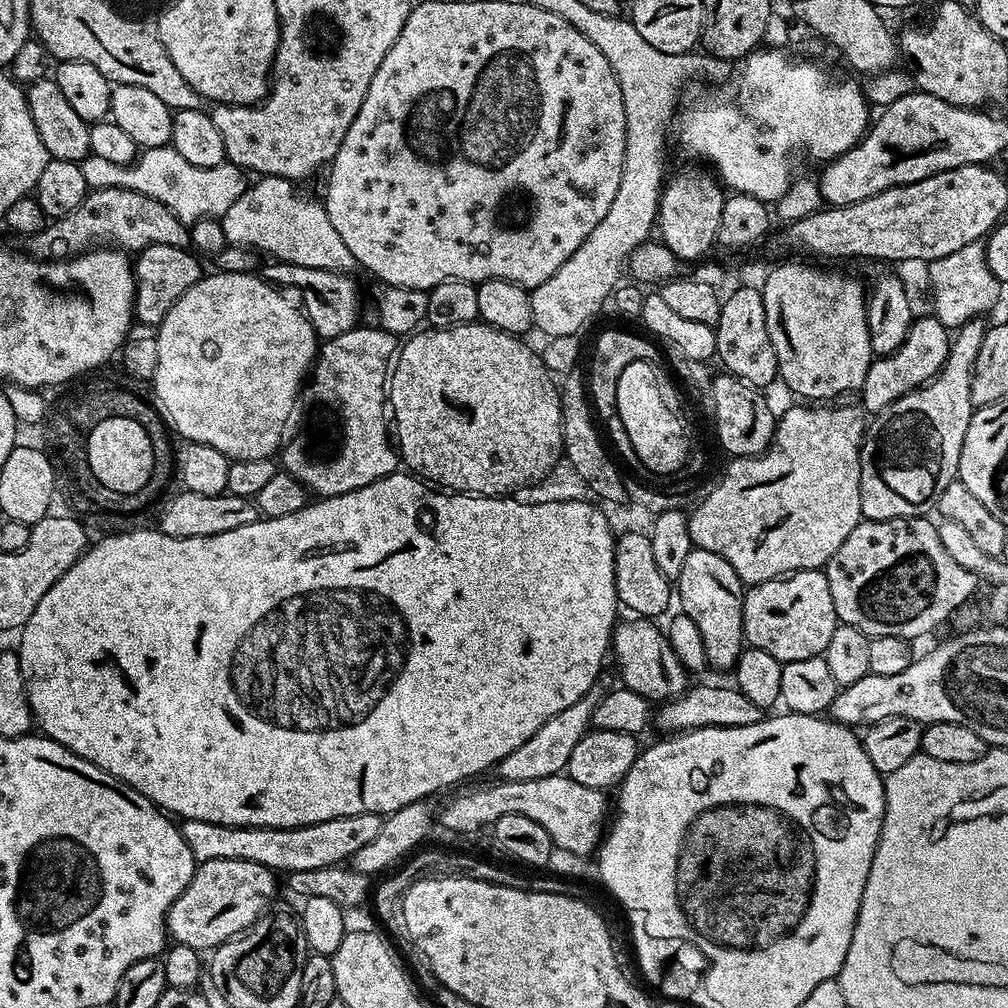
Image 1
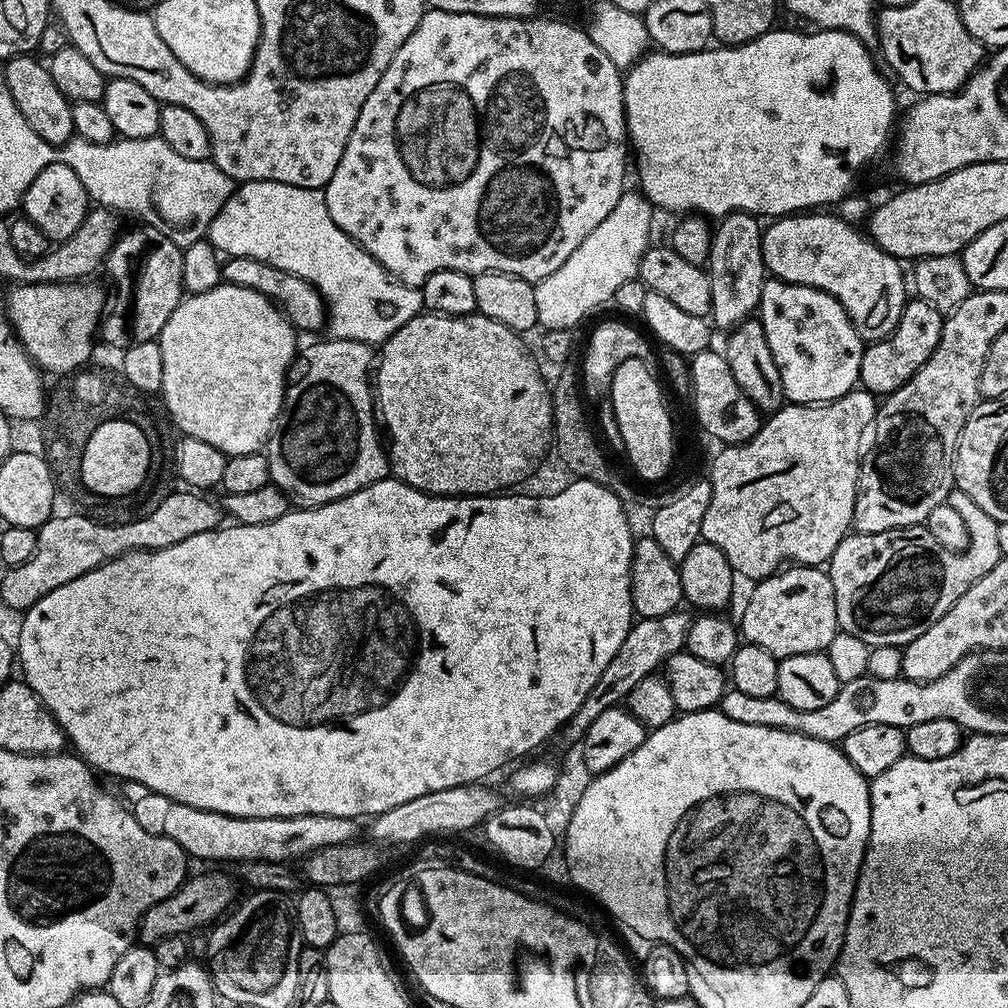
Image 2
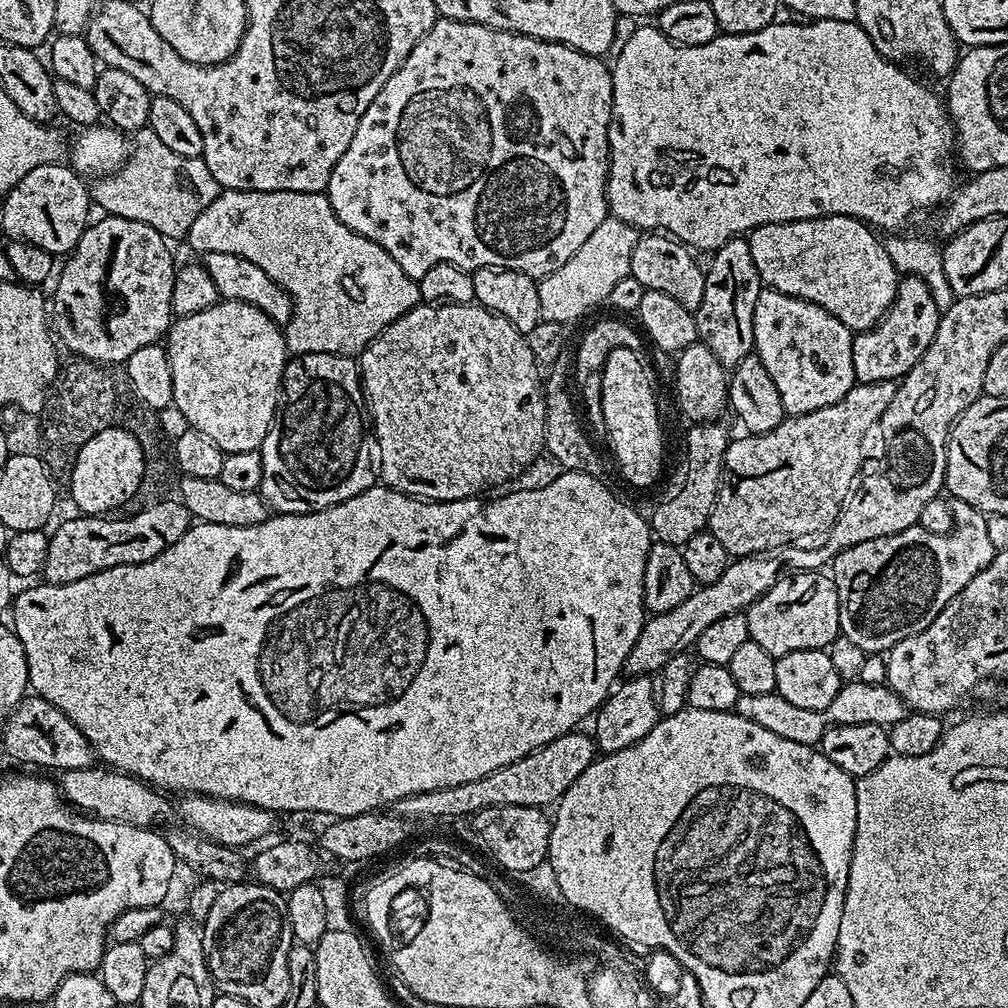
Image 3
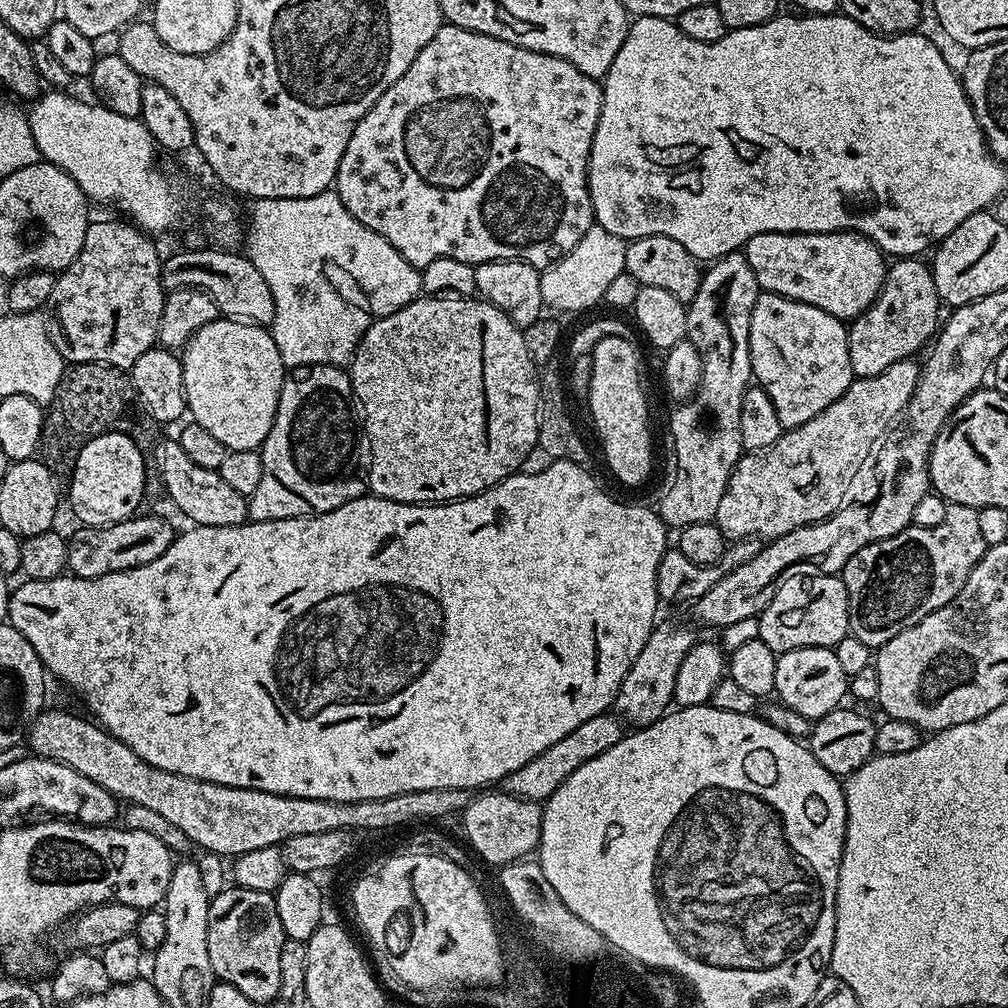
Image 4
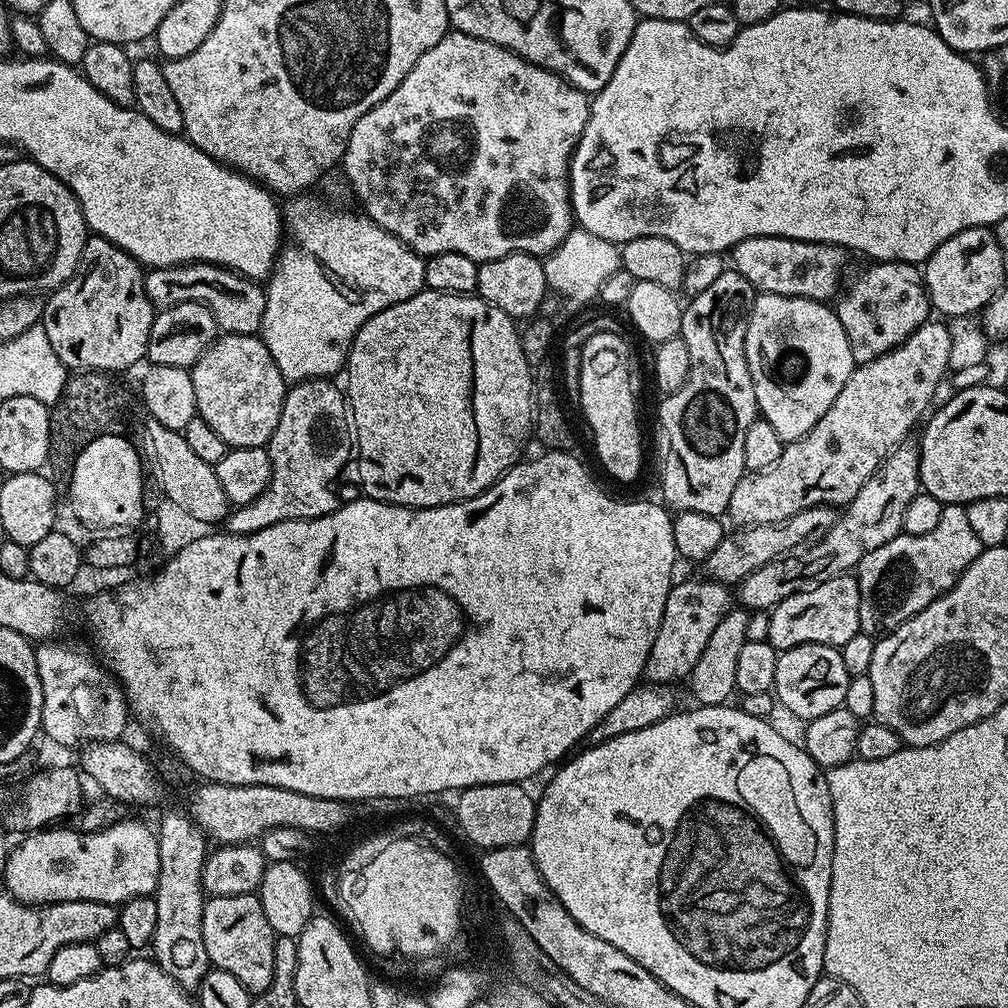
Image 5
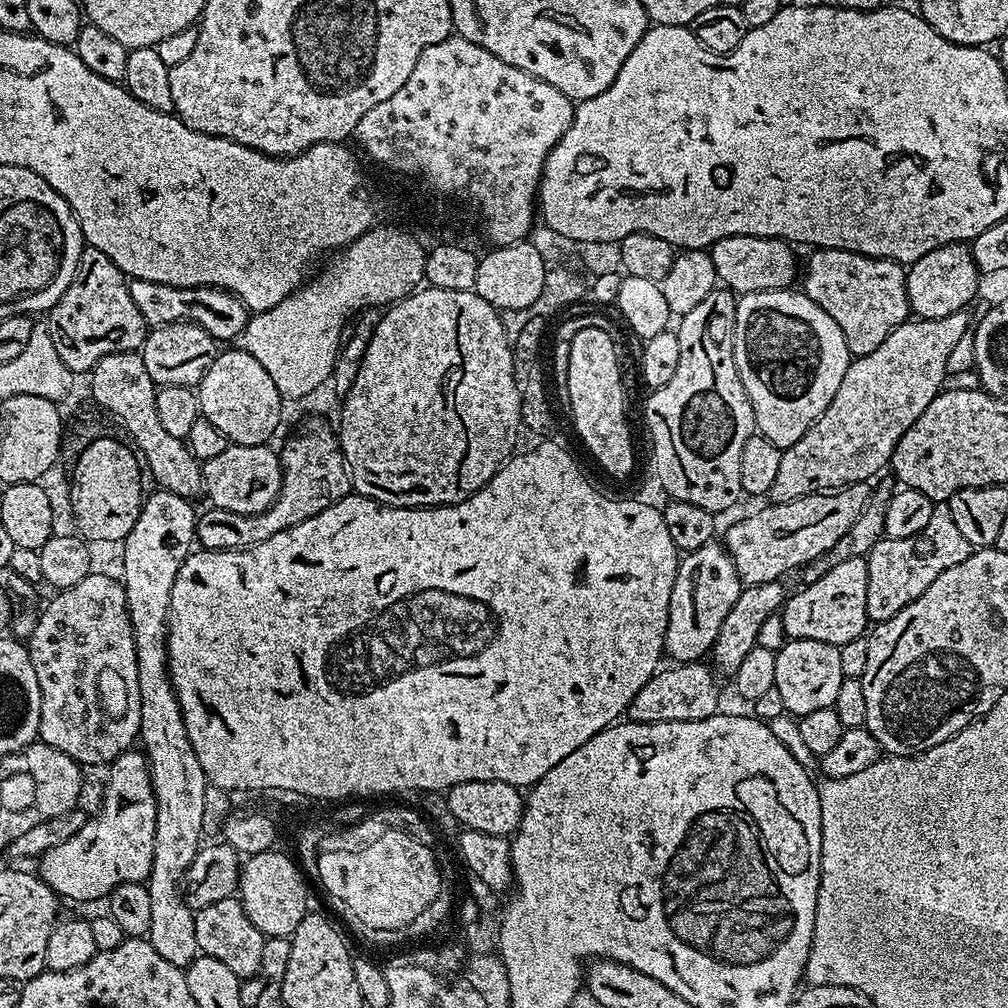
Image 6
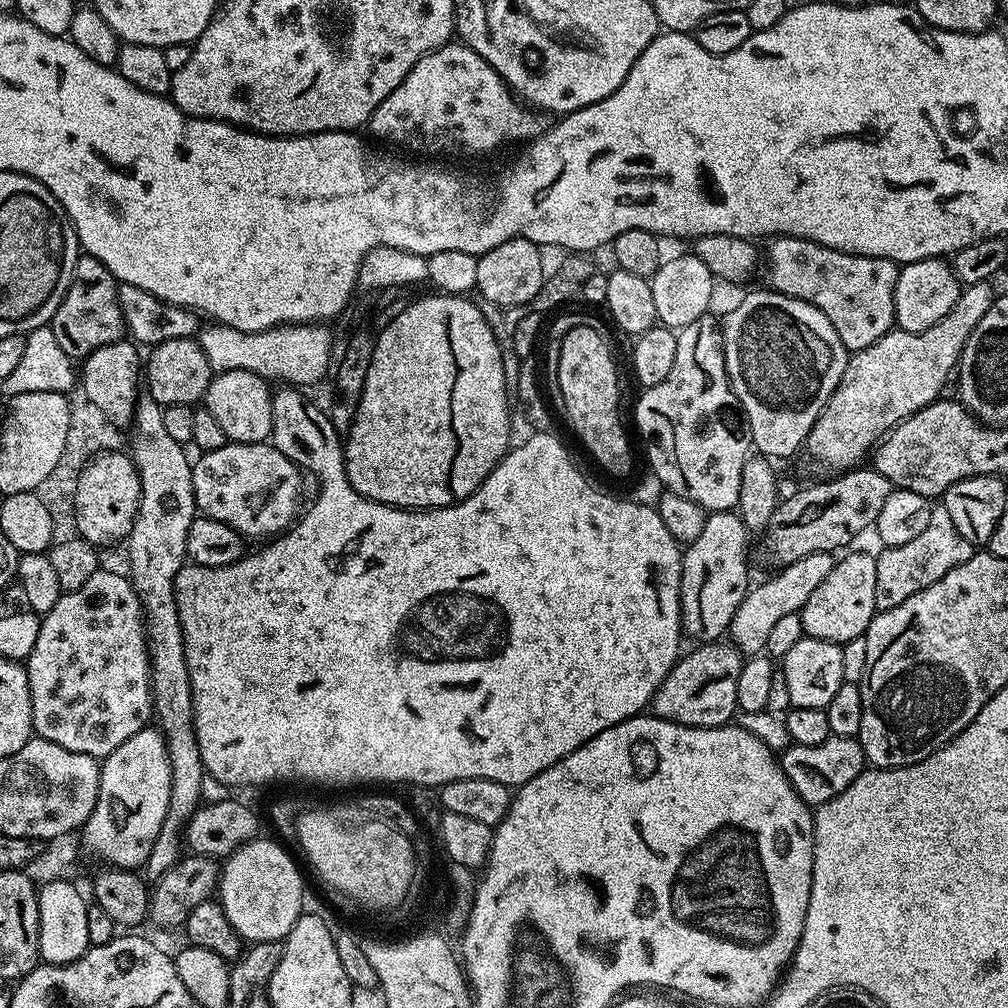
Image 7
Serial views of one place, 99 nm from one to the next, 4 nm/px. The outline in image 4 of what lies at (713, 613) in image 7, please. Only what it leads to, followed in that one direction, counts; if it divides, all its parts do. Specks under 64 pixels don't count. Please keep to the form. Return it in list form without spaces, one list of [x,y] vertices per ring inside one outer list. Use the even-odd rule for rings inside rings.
[[[661,619],[653,628],[646,646],[642,646],[642,654],[634,658],[630,674],[622,678],[622,686],[614,705],[615,715],[632,726],[643,726],[660,720],[673,707],[676,675],[682,667],[682,660],[697,640],[698,636],[686,625],[671,624],[670,621]]]

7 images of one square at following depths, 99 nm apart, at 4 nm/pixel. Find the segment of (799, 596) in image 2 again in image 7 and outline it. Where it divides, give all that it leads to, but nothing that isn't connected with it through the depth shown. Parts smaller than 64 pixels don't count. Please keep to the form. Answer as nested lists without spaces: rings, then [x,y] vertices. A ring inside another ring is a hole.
[[[845,551],[833,563],[830,574],[826,574],[818,590],[814,590],[810,598],[806,598],[806,606],[800,608],[804,635],[842,646],[854,638],[863,636],[872,619],[876,617],[878,611],[874,598],[874,581],[878,578],[876,556],[873,553],[852,551]]]

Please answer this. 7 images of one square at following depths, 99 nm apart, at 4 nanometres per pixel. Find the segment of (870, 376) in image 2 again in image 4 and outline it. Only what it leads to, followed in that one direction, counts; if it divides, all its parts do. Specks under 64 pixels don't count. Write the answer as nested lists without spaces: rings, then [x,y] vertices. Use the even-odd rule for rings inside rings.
[[[920,258],[893,259],[887,265],[884,285],[872,305],[847,325],[853,377],[877,376],[890,370],[894,362],[911,360],[924,343],[927,345],[935,337],[942,320],[942,301],[934,286],[932,269],[922,261]]]

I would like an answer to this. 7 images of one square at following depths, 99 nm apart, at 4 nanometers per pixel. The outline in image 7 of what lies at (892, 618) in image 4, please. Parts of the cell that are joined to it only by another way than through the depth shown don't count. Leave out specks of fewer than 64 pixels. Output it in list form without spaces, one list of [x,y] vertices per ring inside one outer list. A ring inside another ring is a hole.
[[[936,506],[930,514],[929,526],[918,538],[902,546],[885,547],[881,552],[876,556],[878,578],[874,581],[874,598],[877,609],[883,610],[898,606],[906,602],[906,598],[934,586],[938,578],[950,574],[950,570],[969,560],[974,555],[974,546],[958,534],[949,512],[942,506]]]

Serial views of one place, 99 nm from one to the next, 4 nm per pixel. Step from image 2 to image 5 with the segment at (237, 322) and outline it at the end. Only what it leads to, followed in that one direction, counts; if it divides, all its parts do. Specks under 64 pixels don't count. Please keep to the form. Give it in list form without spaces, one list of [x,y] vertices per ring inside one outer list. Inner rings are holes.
[[[233,332],[221,335],[210,347],[204,351],[202,358],[190,369],[192,381],[194,382],[194,398],[196,399],[196,410],[199,416],[206,422],[210,422],[210,427],[226,442],[229,448],[263,448],[268,443],[268,439],[274,434],[278,426],[278,418],[282,418],[282,406],[284,405],[284,394],[286,382],[274,362],[270,358],[270,350],[266,350],[263,339],[259,335],[247,336],[246,334],[234,334]]]

